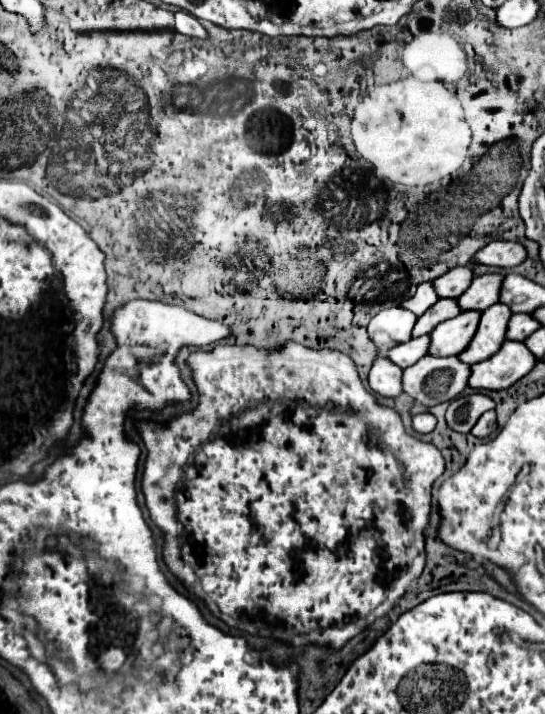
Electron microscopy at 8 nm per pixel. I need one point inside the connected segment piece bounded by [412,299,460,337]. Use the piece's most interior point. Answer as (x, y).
(443, 309)

